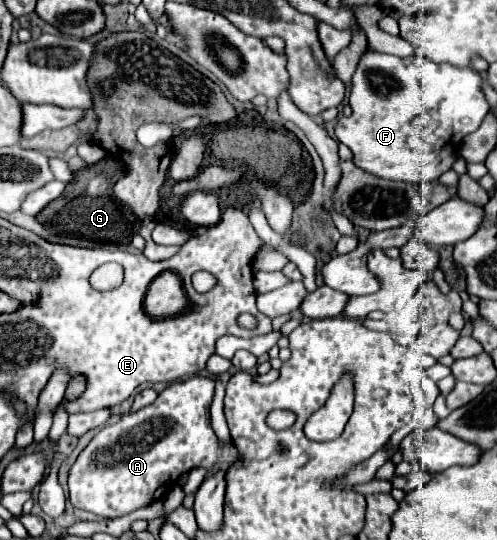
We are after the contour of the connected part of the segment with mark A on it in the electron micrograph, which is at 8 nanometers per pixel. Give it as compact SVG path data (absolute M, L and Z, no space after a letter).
M192 376L188 380L172 382L164 392L158 394L158 398L150 406L134 414L122 416L122 420L114 426L102 428L102 432L92 438L92 442L82 450L82 454L70 468L70 502L76 508L88 510L100 518L120 518L142 506L148 506L150 502L154 502L154 498L160 500L176 486L176 480L192 468L202 466L210 470L214 464L228 466L236 462L238 452L234 444L220 446L210 424L210 404L214 398L214 386L216 380L208 376Z

